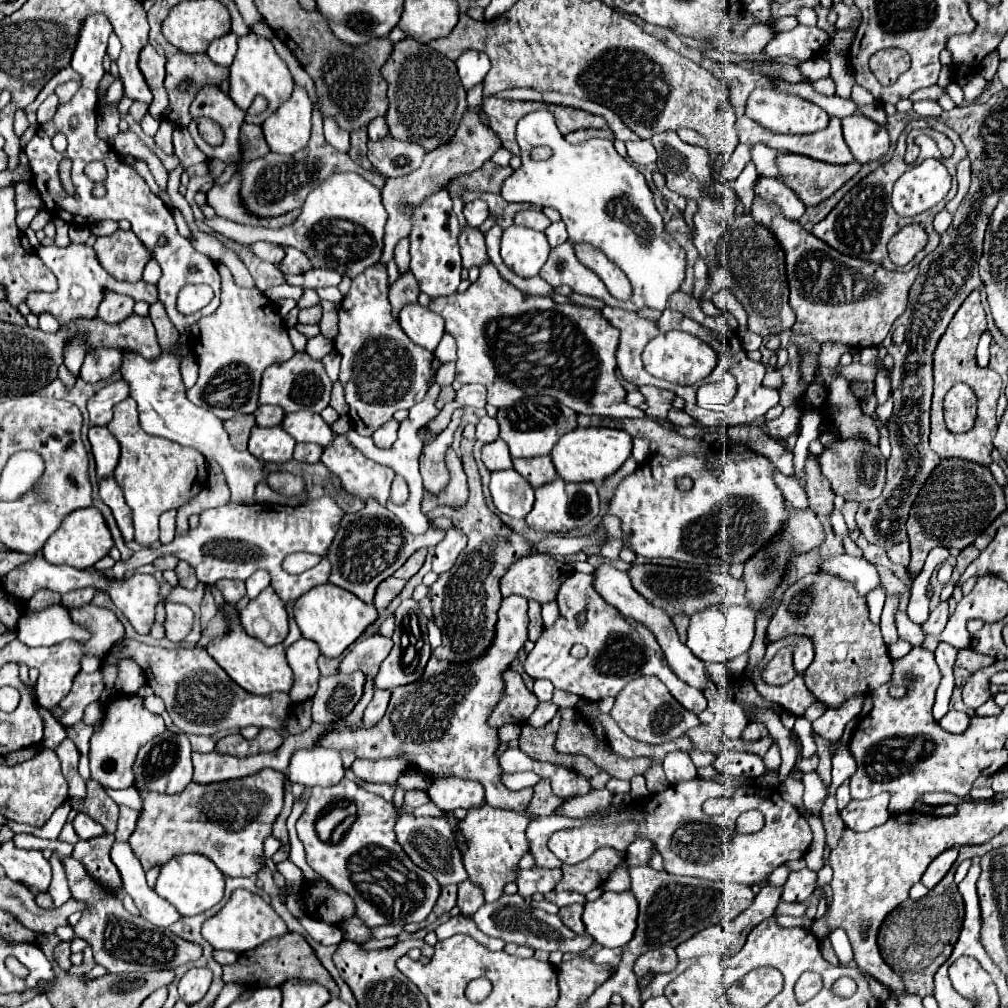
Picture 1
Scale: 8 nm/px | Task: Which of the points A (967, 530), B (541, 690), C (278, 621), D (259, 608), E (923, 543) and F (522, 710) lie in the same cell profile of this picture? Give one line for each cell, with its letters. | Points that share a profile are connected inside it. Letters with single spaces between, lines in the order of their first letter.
A E
B
C D
F

